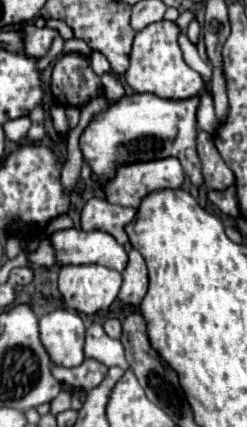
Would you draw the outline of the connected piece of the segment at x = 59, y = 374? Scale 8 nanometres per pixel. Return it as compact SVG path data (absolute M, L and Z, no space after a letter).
M85 358L80 366L74 368L60 368L56 364L52 366L52 376L56 380L87 391L98 386L104 380L106 372L108 368L92 358Z

